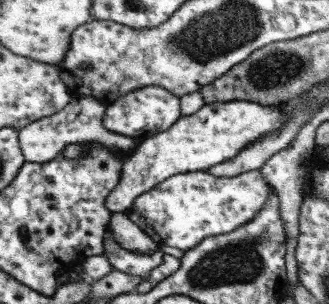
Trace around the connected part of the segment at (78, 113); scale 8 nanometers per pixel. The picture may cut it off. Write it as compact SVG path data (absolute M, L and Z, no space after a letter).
M73 95L63 110L51 116L37 119L18 130L18 141L27 162L46 163L61 155L66 145L79 142L97 142L108 148L118 150L134 150L139 141L130 136L111 132L103 126L103 115L106 105L91 96Z

